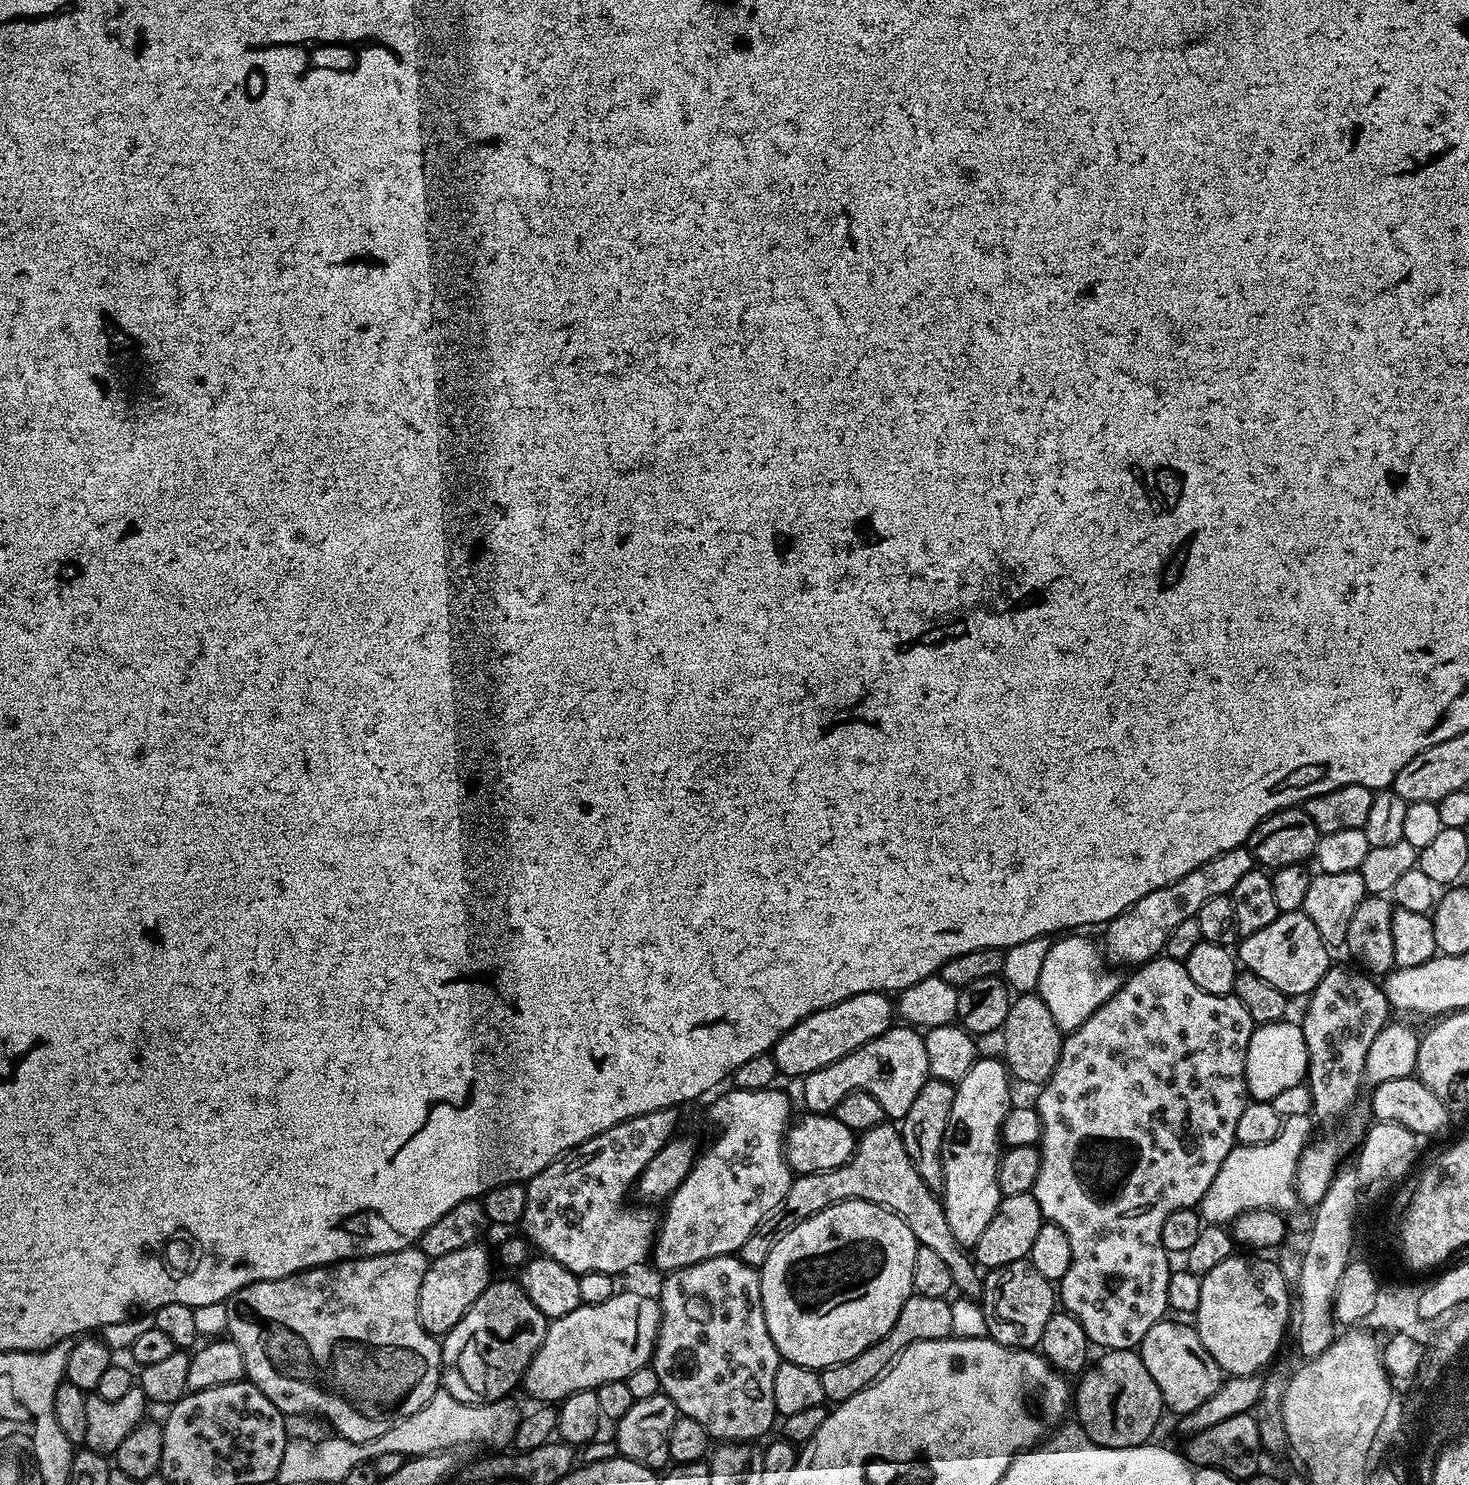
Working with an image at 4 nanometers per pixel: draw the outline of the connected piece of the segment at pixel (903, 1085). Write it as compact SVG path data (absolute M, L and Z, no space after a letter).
M899 1026L889 1028L886 1034L874 1038L870 1042L866 1042L866 1046L862 1046L858 1050L846 1054L846 1058L842 1058L822 1070L811 1072L809 1076L803 1077L804 1104L808 1107L805 1109L809 1113L823 1112L828 1114L838 1106L838 1102L842 1102L842 1098L846 1098L846 1094L850 1094L851 1092L868 1092L874 1098L878 1098L885 1117L904 1117L907 1111L910 1110L910 1104L914 1102L914 1098L917 1098L919 1091L922 1090L925 1080L929 1079L930 1073L923 1035L915 1027L900 1027L904 1028L899 1028Z

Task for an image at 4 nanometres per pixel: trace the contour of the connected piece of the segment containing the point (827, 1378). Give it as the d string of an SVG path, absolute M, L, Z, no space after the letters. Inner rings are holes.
M915 1294L909 1296L894 1326L890 1326L890 1330L878 1343L871 1344L866 1350L862 1350L862 1354L846 1362L838 1362L829 1368L819 1369L825 1401L837 1405L846 1402L846 1398L854 1398L854 1394L866 1390L875 1380L879 1380L914 1342L949 1339L952 1336L951 1309L951 1303L945 1298L926 1298Z

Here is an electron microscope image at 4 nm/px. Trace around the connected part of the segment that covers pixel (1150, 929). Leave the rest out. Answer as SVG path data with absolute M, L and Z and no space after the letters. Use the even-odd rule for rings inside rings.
M1241 846L1210 858L1210 862L1206 862L1202 866L1190 870L1190 874L1178 878L1178 882L1154 890L1150 894L1146 894L1146 898L1138 898L1138 902L1134 902L1134 906L1130 906L1125 912L1108 921L1103 929L1105 932L1102 948L1107 959L1113 965L1132 964L1131 966L1139 966L1147 960L1157 959L1164 952L1166 942L1170 938L1170 934L1174 934L1178 922L1186 922L1195 918L1198 910L1202 910L1202 906L1206 906L1206 902L1211 896L1231 894L1234 886L1238 886L1240 879L1252 871L1254 871L1252 853L1248 851L1247 847Z

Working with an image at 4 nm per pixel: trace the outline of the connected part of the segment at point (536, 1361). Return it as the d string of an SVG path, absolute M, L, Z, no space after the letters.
M616 1290L610 1298L596 1305L581 1303L576 1309L549 1323L546 1338L542 1338L542 1346L538 1346L534 1358L524 1372L522 1388L536 1402L559 1402L575 1392L590 1392L606 1382L627 1380L630 1374L634 1374L634 1370L649 1367L652 1354L656 1351L659 1329L660 1301L655 1295Z

